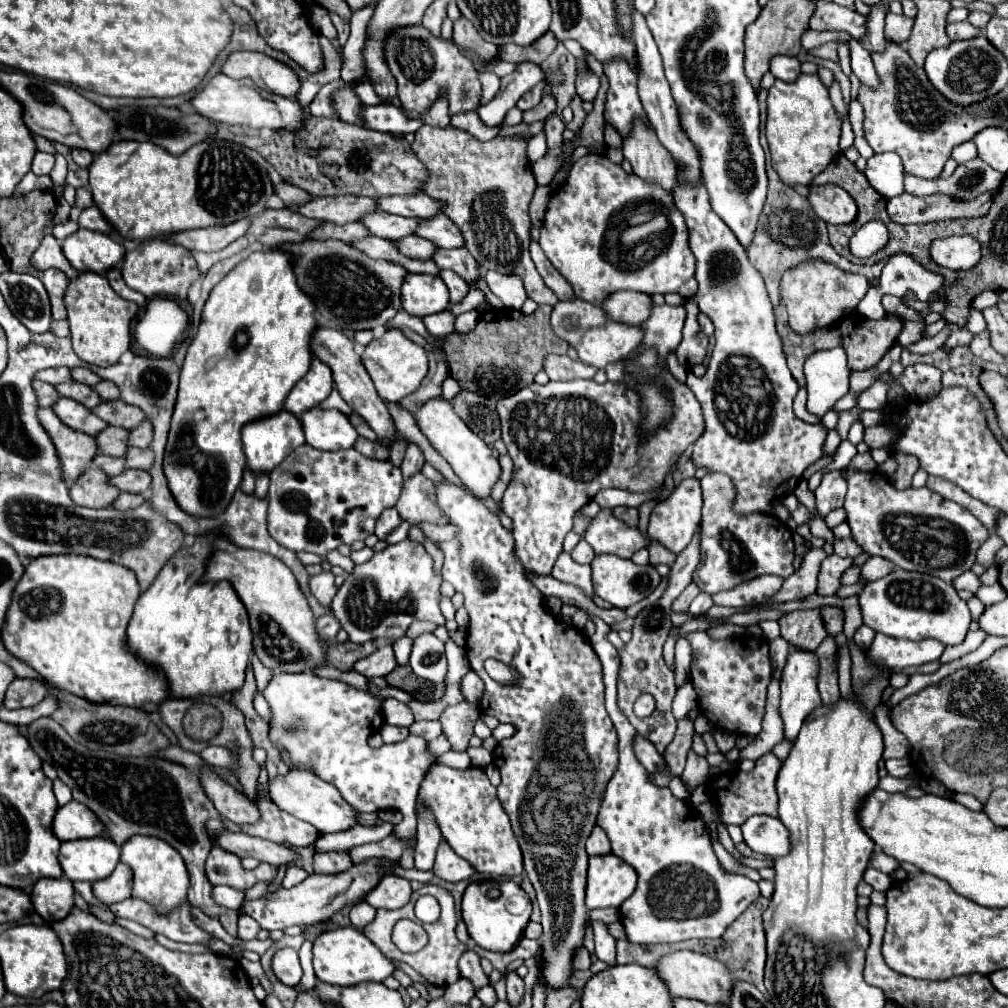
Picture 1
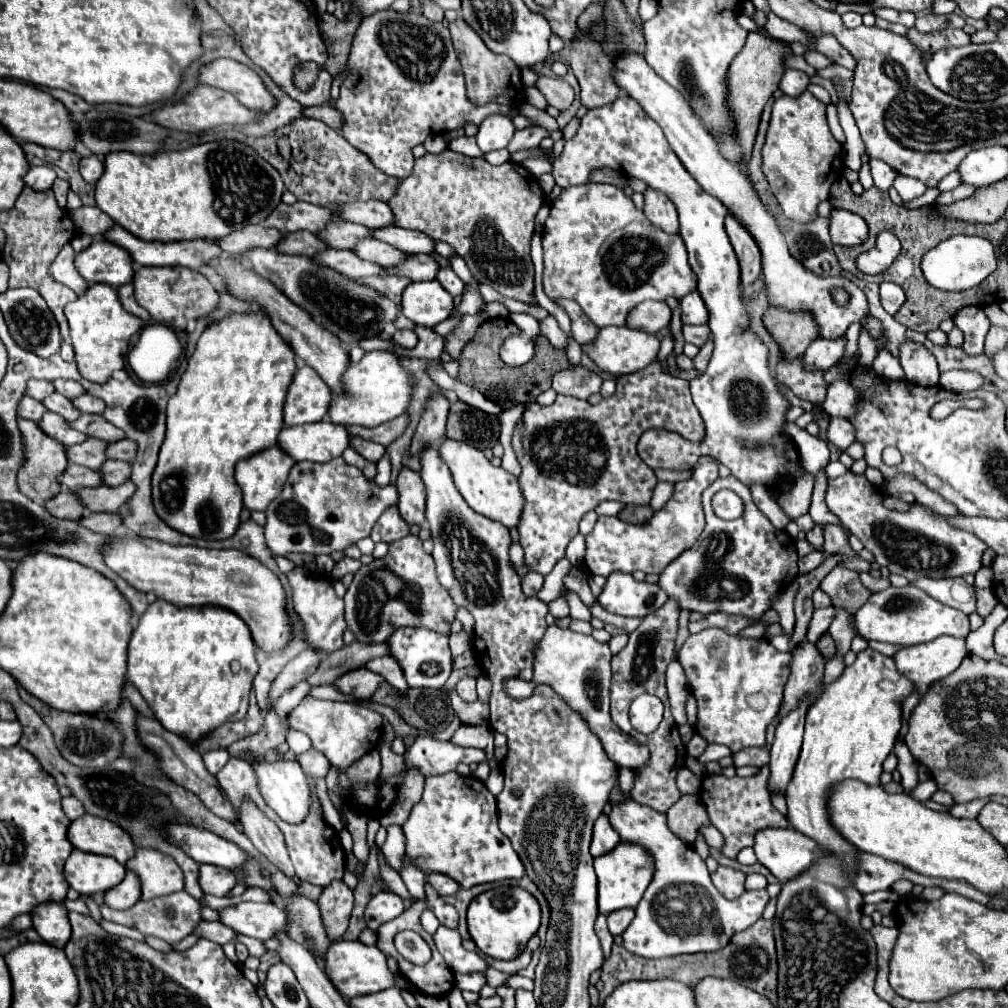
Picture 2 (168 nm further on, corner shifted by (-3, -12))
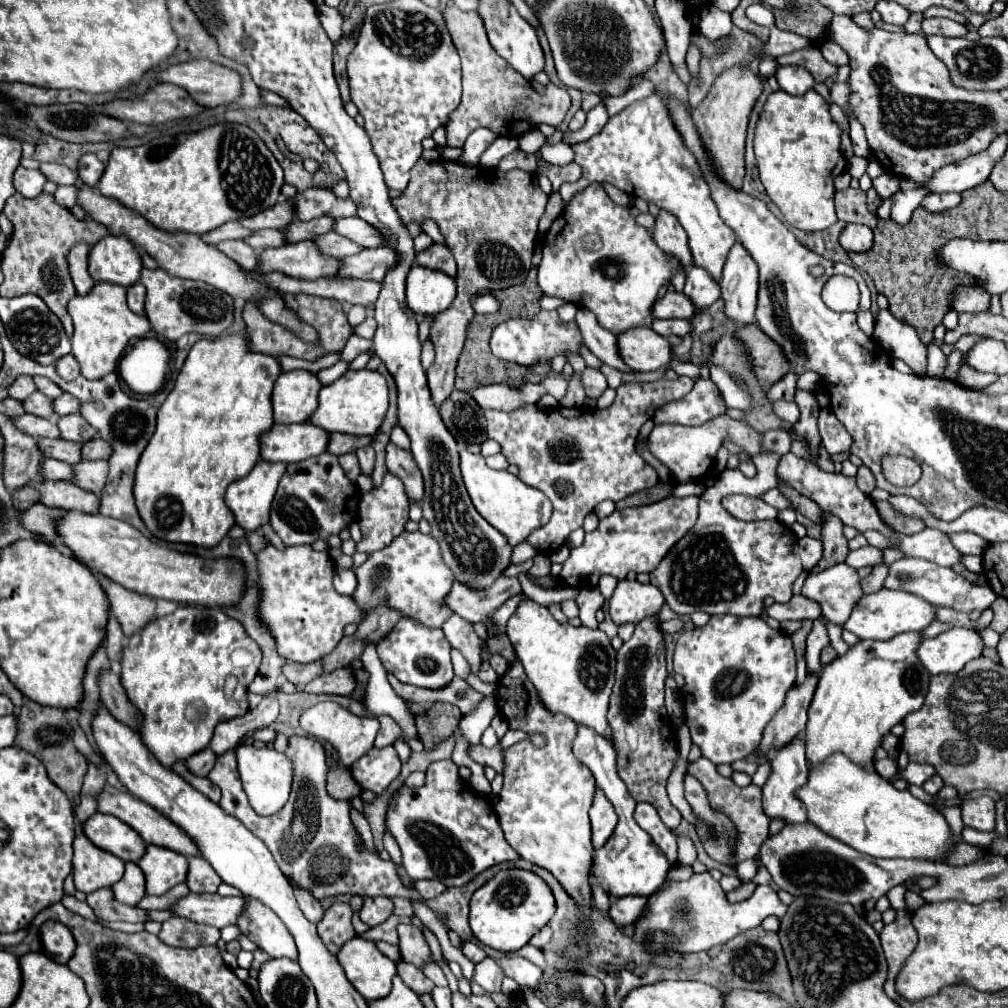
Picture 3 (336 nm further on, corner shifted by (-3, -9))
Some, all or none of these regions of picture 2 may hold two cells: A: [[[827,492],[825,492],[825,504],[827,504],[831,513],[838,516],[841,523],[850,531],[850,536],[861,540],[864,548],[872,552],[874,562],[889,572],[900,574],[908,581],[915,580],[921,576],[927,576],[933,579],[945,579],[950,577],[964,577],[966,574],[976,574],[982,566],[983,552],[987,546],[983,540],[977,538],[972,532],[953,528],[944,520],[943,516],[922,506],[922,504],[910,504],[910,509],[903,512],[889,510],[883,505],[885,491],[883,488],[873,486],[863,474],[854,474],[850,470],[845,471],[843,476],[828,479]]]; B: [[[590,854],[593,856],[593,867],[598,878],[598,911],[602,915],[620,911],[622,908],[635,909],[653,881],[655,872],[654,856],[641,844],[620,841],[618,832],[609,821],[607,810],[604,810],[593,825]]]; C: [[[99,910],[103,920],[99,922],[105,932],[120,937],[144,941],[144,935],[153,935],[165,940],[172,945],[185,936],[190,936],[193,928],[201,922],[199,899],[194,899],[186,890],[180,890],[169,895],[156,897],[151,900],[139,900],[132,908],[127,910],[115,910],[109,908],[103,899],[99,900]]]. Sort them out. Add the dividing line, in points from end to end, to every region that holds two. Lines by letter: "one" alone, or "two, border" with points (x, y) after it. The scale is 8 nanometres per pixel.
A: one
B: two, border (619, 840), (614, 847), (594, 859)
C: two, border (103, 919), (134, 927), (143, 935)

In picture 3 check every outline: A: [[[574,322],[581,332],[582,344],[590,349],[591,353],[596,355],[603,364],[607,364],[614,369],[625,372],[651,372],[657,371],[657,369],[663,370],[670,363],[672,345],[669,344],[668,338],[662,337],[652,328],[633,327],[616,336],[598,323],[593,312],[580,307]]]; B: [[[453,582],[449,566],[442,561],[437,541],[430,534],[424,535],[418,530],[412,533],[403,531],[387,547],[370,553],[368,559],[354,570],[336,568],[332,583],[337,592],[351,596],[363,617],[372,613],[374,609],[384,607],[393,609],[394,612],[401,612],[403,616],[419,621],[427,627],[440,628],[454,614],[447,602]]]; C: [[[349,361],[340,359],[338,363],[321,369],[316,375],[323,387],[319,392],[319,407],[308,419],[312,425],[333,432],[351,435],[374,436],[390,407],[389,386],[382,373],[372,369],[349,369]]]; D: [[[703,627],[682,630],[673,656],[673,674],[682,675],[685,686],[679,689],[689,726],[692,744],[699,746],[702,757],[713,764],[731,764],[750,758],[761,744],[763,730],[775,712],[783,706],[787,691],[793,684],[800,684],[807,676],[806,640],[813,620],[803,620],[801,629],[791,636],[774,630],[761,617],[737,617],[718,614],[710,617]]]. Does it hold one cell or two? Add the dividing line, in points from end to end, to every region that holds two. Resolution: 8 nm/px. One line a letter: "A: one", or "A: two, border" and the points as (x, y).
A: two, border (618, 336), (616, 340), (617, 355), (632, 371)
B: two, border (354, 570), (356, 586), (350, 595)
C: two, border (349, 369), (338, 378), (323, 386)
D: two, border (790, 636), (789, 639), (795, 654), (796, 683)

